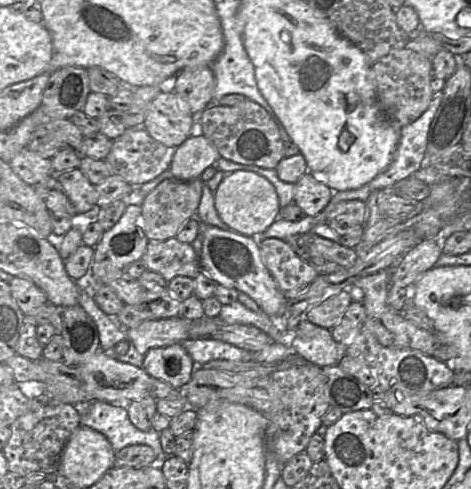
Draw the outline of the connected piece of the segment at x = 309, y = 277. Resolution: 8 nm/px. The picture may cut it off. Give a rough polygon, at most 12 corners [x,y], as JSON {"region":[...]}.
{"region":[[282,239],[259,243],[286,299],[319,275]]}

